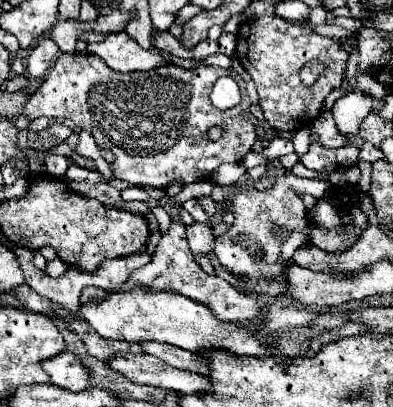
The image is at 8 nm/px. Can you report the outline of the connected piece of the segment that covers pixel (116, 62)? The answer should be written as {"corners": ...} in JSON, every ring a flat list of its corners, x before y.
{"corners":[[127,32,109,34,103,42,89,44,87,52,103,58,113,70,123,74,145,72,145,70,171,64,171,60,167,60,163,54,157,52,157,48,149,48,149,50,141,48]]}

